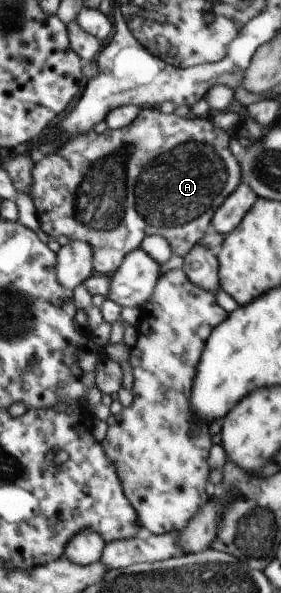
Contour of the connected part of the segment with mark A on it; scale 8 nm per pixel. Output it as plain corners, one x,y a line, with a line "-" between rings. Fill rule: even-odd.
143,107
139,110
139,114
127,125
117,128
105,130
99,134
95,130
89,130
89,132
79,132
75,134
73,138
69,138
67,142
64,142
64,146
60,147
57,152
53,152
48,158
40,156
37,168
35,168
35,186
33,186
33,197
35,204
39,211
39,222
42,236
50,240
56,240
59,236
65,236
69,240
83,240
91,246
93,250
93,268
99,272
99,274
111,274
122,265
122,262
127,256
135,249
139,249
143,239
149,235
163,236
169,242
171,254
174,256
184,257
189,254
189,250
198,244
207,234
213,226
214,214
219,208
221,208
226,198
234,192
240,185
239,178
239,164
237,158
231,154
229,150
229,134
221,128
217,128
213,122
211,122
210,116
206,117
193,117
183,118
183,116
177,116
177,114
164,114
157,107
-
147,168
147,176
141,176
141,172

